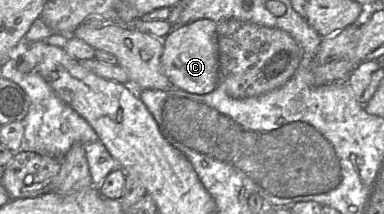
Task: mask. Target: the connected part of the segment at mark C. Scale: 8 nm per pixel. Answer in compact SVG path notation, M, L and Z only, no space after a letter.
M210 19L196 20L175 26L163 40L161 67L173 87L193 94L208 94L220 82L217 23Z

